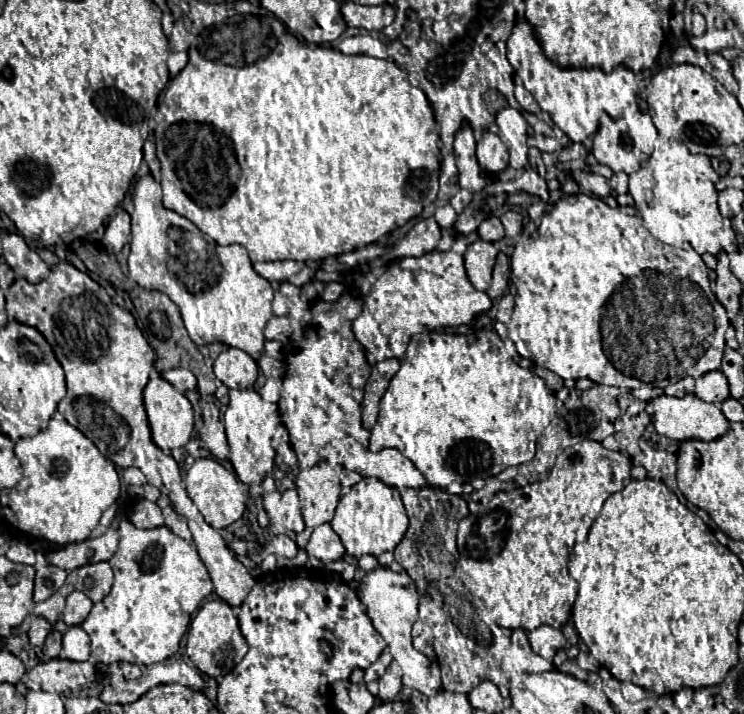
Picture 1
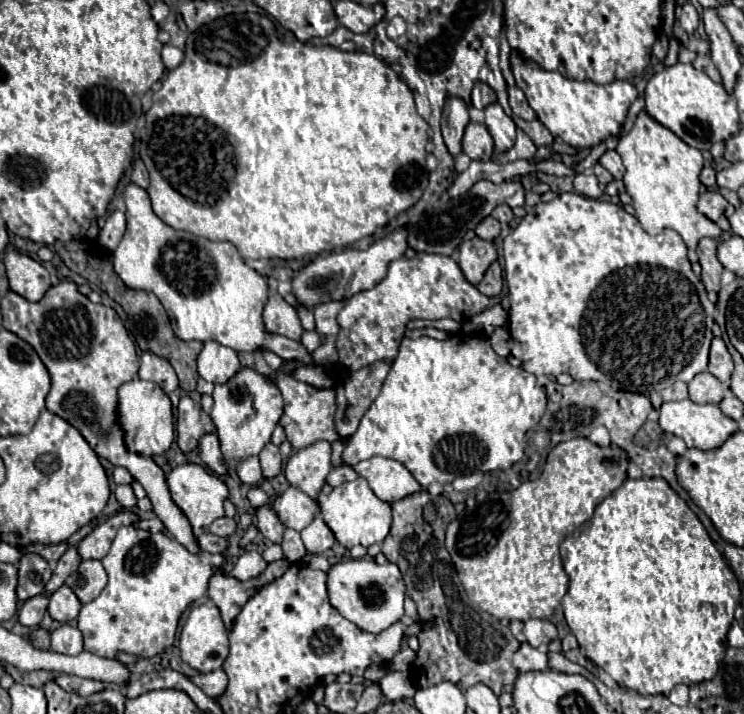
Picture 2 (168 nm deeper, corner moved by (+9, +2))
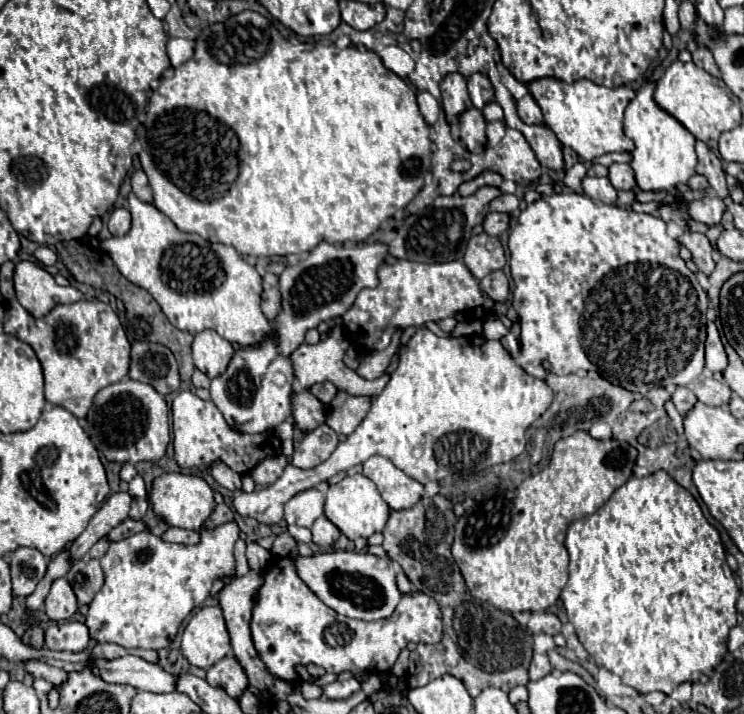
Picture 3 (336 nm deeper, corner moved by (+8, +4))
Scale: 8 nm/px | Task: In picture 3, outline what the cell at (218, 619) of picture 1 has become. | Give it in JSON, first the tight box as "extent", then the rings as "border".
{"extent":[182,607,230,669],"border":[[[202,607],[182,633],[182,653],[190,665],[210,669],[230,653],[230,637],[220,607]]]}

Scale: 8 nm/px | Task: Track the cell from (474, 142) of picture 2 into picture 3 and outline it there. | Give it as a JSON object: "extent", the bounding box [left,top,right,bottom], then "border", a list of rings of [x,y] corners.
{"extent":[460,103,488,153],"border":[[[468,103],[460,115],[460,139],[470,153],[480,153],[488,145],[486,141],[486,119],[480,109]]]}

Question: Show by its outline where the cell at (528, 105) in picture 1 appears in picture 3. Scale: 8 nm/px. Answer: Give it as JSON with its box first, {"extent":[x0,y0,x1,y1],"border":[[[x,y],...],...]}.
{"extent":[518,93,544,125],"border":[[[530,93],[518,101],[518,115],[526,125],[540,125],[544,121],[540,107]]]}

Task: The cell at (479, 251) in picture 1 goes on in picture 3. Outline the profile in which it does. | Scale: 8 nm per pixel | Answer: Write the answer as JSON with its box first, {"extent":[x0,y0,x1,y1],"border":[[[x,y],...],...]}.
{"extent":[464,233,506,279],"border":[[[486,233],[472,235],[464,255],[464,263],[476,279],[484,279],[488,273],[502,269],[506,265],[506,255],[498,237],[490,237]]]}

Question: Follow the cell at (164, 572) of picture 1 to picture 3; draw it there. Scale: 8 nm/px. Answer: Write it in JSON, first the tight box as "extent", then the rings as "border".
{"extent":[86,521,238,649],"border":[[[228,521],[214,529],[202,527],[202,539],[196,545],[166,543],[150,531],[110,543],[106,555],[100,559],[106,581],[86,615],[90,637],[98,643],[116,643],[126,649],[168,647],[190,611],[204,603],[212,583],[234,577],[234,543],[238,533],[238,523]]]}

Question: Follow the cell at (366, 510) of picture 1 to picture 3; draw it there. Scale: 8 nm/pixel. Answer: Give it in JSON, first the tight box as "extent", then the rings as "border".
{"extent":[324,475,390,539],"border":[[[352,475],[352,477],[344,477],[340,483],[330,485],[328,493],[326,493],[326,505],[324,505],[326,517],[348,537],[348,539],[358,539],[358,537],[370,537],[378,531],[384,529],[388,515],[390,515],[390,507],[386,505],[386,501],[380,497],[376,485],[366,477],[366,475]]]}

